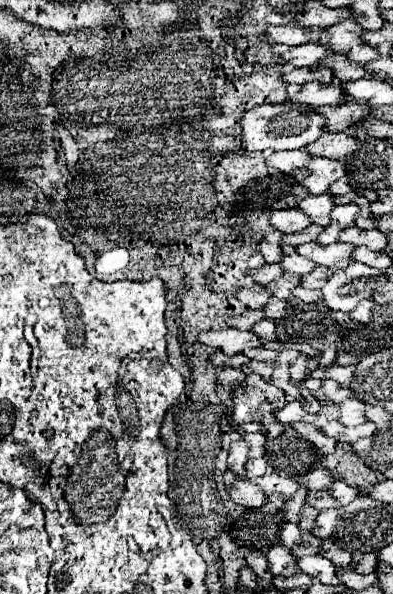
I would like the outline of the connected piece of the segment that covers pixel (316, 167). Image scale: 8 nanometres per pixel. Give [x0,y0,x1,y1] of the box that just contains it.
[297,157,345,195]

